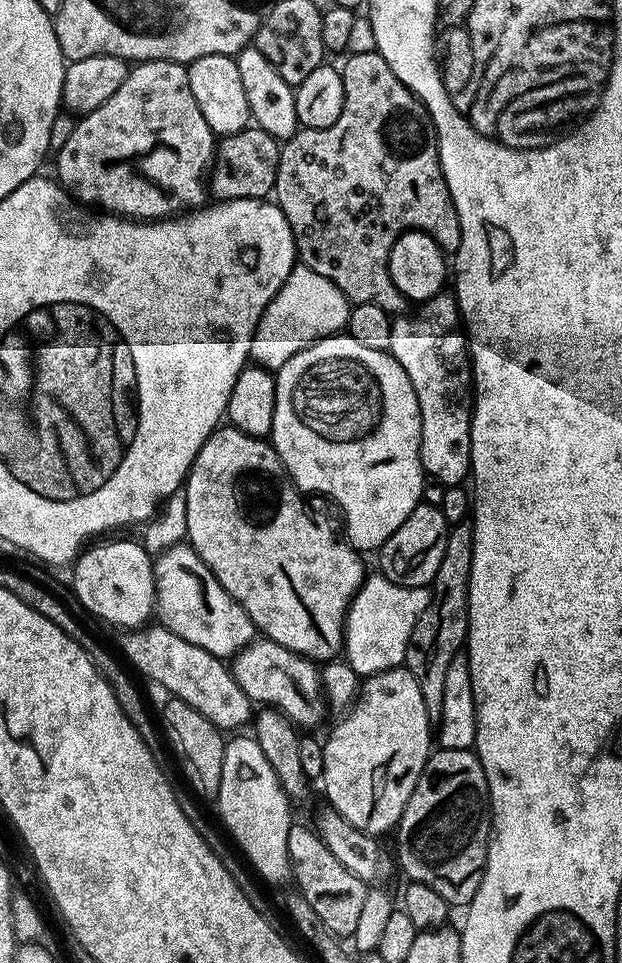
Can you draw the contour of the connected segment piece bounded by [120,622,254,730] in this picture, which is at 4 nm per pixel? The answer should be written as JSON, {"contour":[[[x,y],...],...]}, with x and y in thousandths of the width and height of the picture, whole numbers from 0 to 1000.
{"contour":[[[257,646],[201,655],[195,660],[199,660],[193,673],[199,676],[201,686],[206,684],[235,705],[265,714],[272,724],[299,729],[299,733],[312,733],[312,737],[318,737],[318,741],[325,741],[325,746],[336,748],[346,756],[386,758],[397,748],[400,751],[407,747],[408,729],[395,717],[383,712],[371,693],[355,682],[325,675],[325,671],[312,671],[312,667],[299,667],[299,663],[286,663],[286,658]]]}

